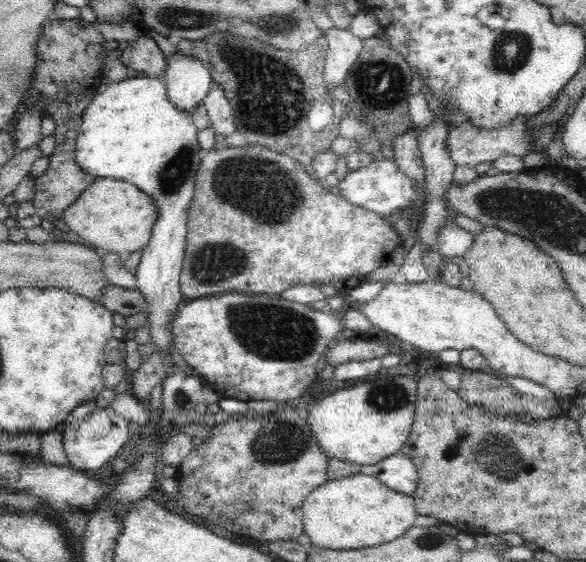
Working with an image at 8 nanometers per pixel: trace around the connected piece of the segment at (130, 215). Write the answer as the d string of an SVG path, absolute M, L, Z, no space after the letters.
M94 178L60 217L60 224L76 232L88 246L106 248L110 253L121 252L123 257L140 250L148 243L156 206L135 184L124 180Z

